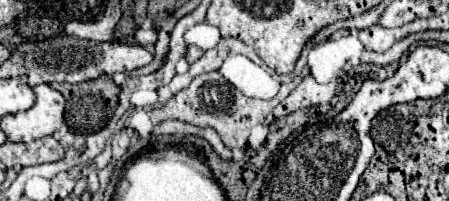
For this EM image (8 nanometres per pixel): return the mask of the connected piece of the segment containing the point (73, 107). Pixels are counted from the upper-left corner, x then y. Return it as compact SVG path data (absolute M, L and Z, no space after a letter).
M110 76L82 84L52 84L66 98L66 124L72 132L90 134L102 130L114 116L120 88Z

